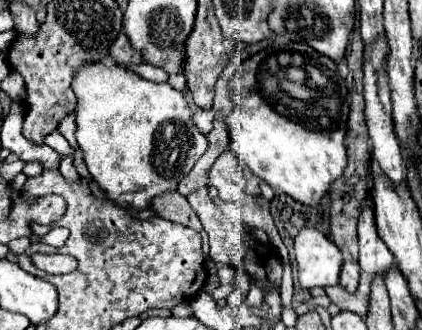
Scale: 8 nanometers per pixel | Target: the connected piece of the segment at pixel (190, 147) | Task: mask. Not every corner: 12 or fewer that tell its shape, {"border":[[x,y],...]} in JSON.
{"border":[[76,70],[76,140],[108,198],[144,210],[208,146],[170,84]]}

